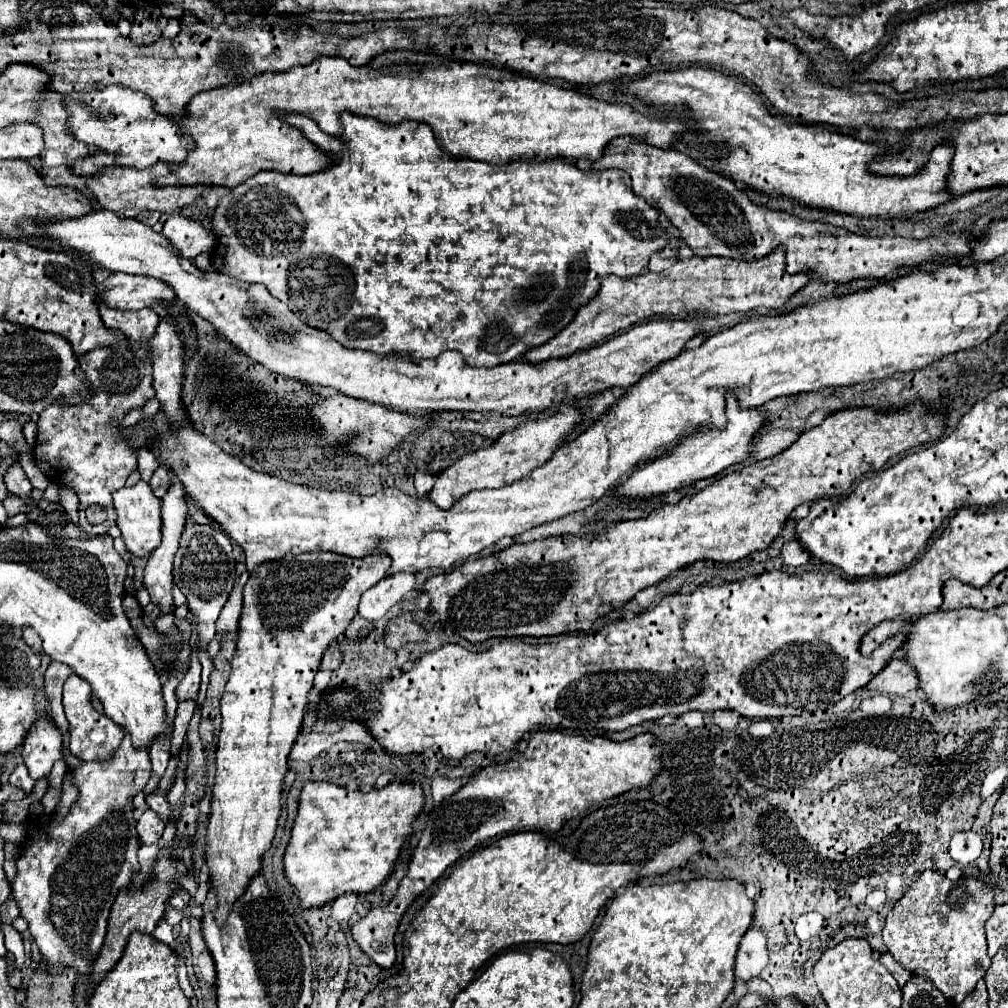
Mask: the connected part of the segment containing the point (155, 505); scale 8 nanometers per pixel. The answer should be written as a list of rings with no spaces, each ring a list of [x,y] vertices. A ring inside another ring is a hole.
[[[140,480],[136,486],[124,486],[116,492],[112,492],[114,498],[114,508],[116,508],[116,526],[122,532],[122,540],[128,548],[128,552],[132,552],[134,556],[142,556],[148,558],[150,552],[158,546],[160,542],[160,510],[162,510],[162,502],[152,494],[152,488],[148,486],[148,482]]]

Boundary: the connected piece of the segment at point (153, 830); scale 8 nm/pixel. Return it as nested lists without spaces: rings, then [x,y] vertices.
[[[148,808],[148,810],[140,816],[138,826],[136,826],[142,844],[154,844],[154,842],[158,842],[160,836],[162,836],[164,826],[166,826],[164,820],[162,820],[154,810]]]

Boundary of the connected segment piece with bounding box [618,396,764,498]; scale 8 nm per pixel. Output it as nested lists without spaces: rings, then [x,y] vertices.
[[[728,396],[726,400],[726,418],[728,426],[724,430],[706,430],[706,434],[696,434],[694,438],[686,438],[686,442],[680,442],[674,450],[664,454],[662,458],[652,460],[650,464],[640,466],[624,484],[618,486],[620,496],[640,496],[648,498],[654,494],[666,494],[676,488],[688,486],[700,478],[710,478],[730,464],[742,462],[748,458],[750,442],[756,430],[764,424],[764,414],[758,410],[740,410],[734,396]]]

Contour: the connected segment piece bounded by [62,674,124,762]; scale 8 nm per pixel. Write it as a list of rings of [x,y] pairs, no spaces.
[[[70,674],[70,678],[64,682],[64,700],[62,702],[64,702],[66,718],[70,722],[70,752],[84,762],[108,758],[118,748],[118,744],[124,736],[122,728],[118,724],[114,724],[108,716],[98,714],[94,710],[90,698],[92,698],[90,684],[86,680],[82,680],[80,676]]]

